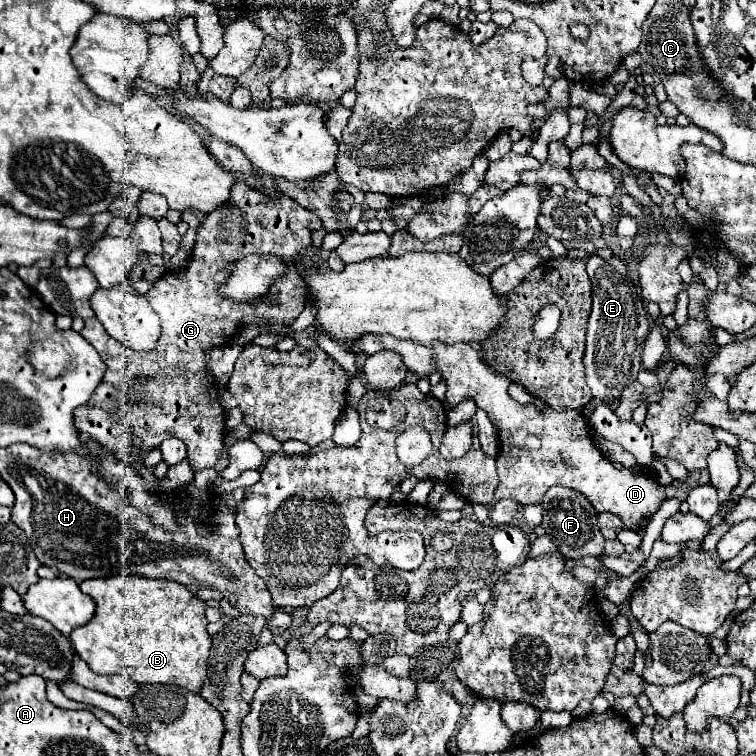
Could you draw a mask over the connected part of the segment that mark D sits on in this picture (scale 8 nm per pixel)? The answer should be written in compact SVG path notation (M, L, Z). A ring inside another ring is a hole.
M434 344L432 346L432 362L436 366L436 370L442 374L444 382L446 382L446 396L444 396L444 404L454 408L458 402L462 402L464 398L474 398L478 408L482 408L492 424L498 430L500 436L500 454L496 458L496 466L498 466L498 490L494 492L494 500L502 500L502 498L512 498L518 504L526 506L526 504L540 504L542 496L546 494L548 488L552 486L566 486L572 490L582 492L590 504L594 506L594 510L598 514L602 512L610 512L616 514L622 524L632 530L632 532L642 532L646 522L652 518L652 514L656 514L662 506L662 502L666 500L666 492L656 484L656 480L650 476L650 470L646 470L644 466L636 464L634 468L614 468L614 464L600 452L600 448L594 444L592 440L592 432L590 426L586 422L586 418L582 414L578 414L576 410L566 410L566 412L556 412L552 408L546 408L544 414L540 414L534 404L528 406L520 406L518 402L514 402L508 396L508 378L502 376L500 372L496 372L494 368L486 366L478 352L470 346L470 344Z

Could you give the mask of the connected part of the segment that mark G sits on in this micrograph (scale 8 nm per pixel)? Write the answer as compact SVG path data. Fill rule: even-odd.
M242 180L234 184L230 202L204 216L188 264L182 270L162 274L162 278L158 278L152 284L152 288L146 292L148 302L156 302L156 314L160 316L162 322L162 336L158 340L158 346L152 352L134 352L124 344L120 344L118 340L114 340L96 318L86 320L86 326L80 334L102 356L106 364L106 374L98 384L98 388L94 390L92 398L74 410L76 428L84 434L90 434L90 438L96 440L102 448L116 454L128 454L128 456L144 456L146 452L158 448L162 440L180 438L188 448L186 458L194 472L214 468L224 450L226 424L224 424L224 408L220 404L220 396L216 390L216 380L204 362L204 348L211 350L228 343L237 330L240 330L240 326L248 326L248 324L290 326L298 318L298 314L306 306L306 284L302 284L302 276L298 274L294 262L298 252L310 244L310 234L320 226L322 220L318 220L314 212L302 208L296 200L290 200L288 196L276 198L276 196L262 194L250 188L248 184L244 184ZM248 254L278 256L278 260L282 260L290 268L290 272L274 280L266 298L258 300L256 304L240 304L218 296L218 284L222 284L222 280L230 276L230 268L234 266L234 260L242 260L242 256Z

